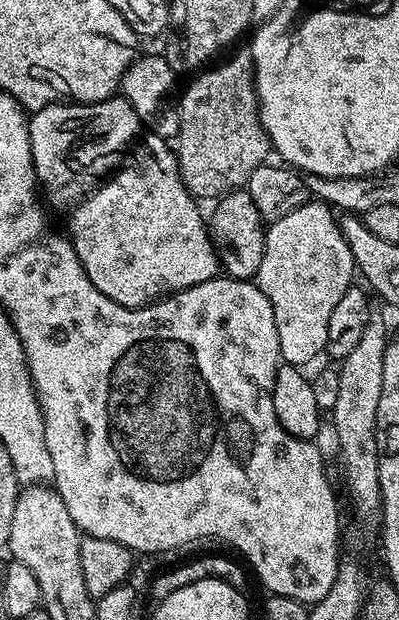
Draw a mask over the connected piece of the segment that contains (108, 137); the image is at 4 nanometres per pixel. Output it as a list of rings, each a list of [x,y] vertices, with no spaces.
[[[116,95],[92,105],[47,105],[32,112],[29,143],[42,196],[52,210],[63,213],[67,220],[66,236],[85,267],[85,275],[89,275],[101,295],[109,295],[118,305],[142,309],[172,293],[220,276],[219,255],[211,241],[208,222],[204,214],[199,214],[200,202],[191,196],[181,179],[178,156],[164,138],[145,128],[126,97]]]

